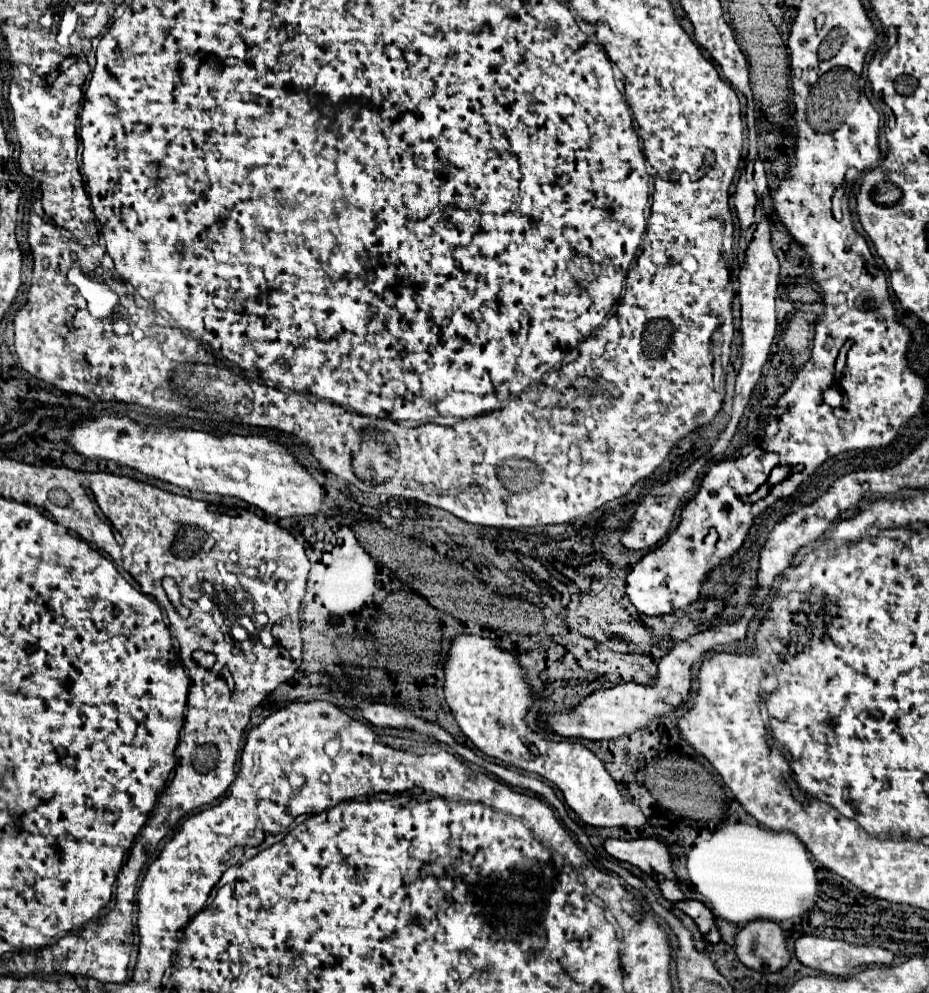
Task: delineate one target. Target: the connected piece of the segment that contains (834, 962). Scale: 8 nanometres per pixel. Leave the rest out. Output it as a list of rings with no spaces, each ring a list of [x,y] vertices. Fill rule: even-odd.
[[[800,936],[794,942],[796,958],[810,968],[832,976],[846,976],[860,964],[892,964],[894,954],[880,946],[856,946],[844,940]]]

